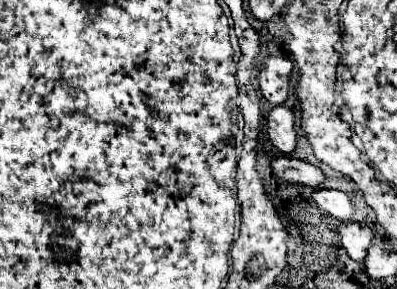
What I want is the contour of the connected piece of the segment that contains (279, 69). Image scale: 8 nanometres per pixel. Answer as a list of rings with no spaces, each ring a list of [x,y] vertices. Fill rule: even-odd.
[[[268,56],[260,66],[260,90],[272,104],[284,104],[290,92],[292,62],[282,56]]]

